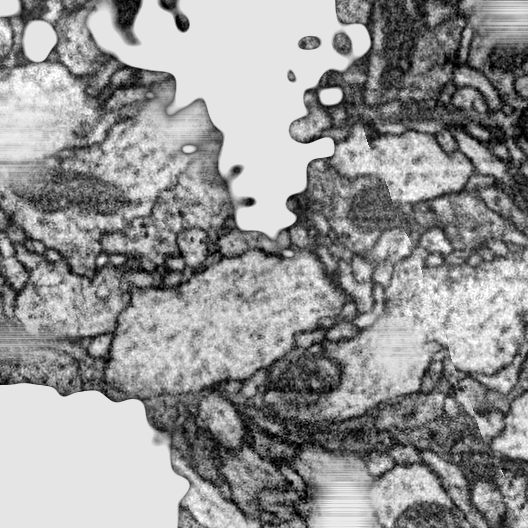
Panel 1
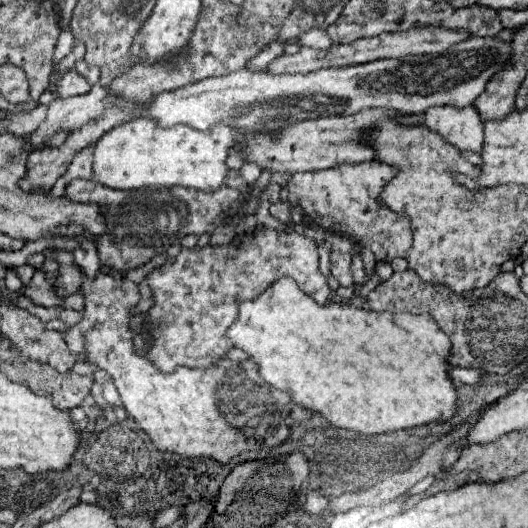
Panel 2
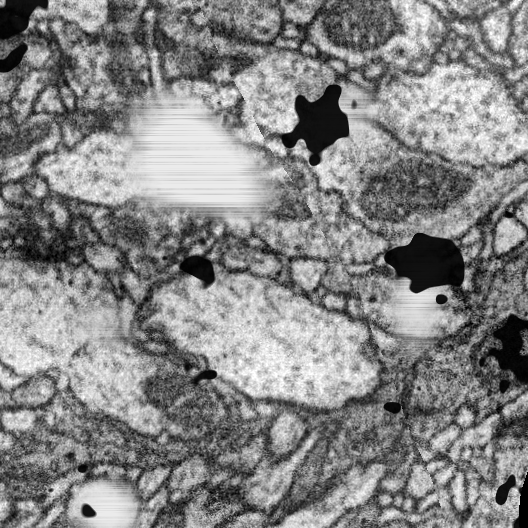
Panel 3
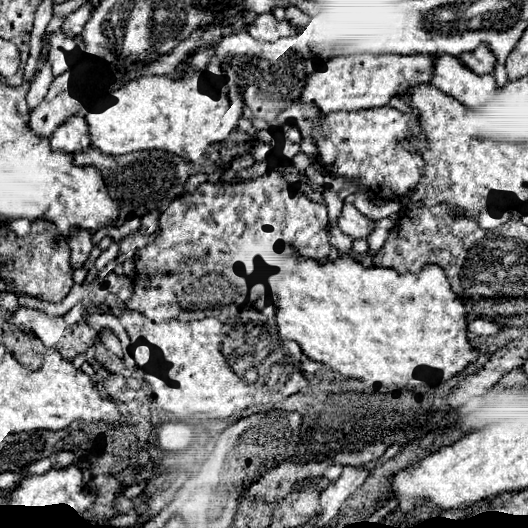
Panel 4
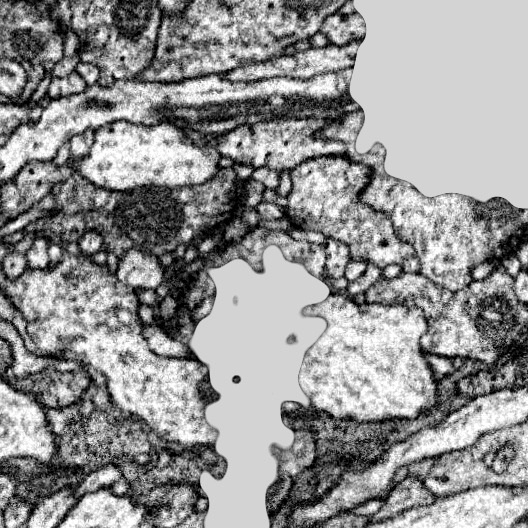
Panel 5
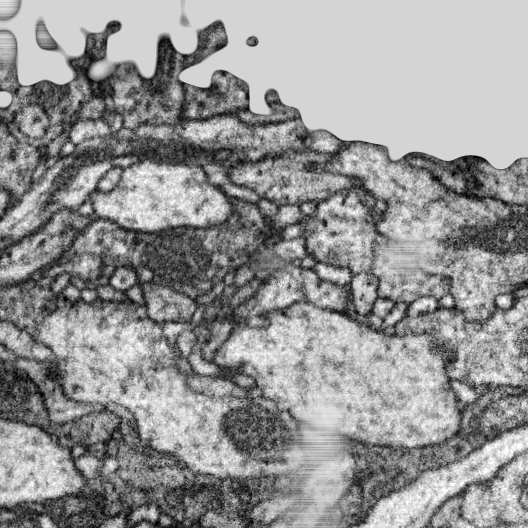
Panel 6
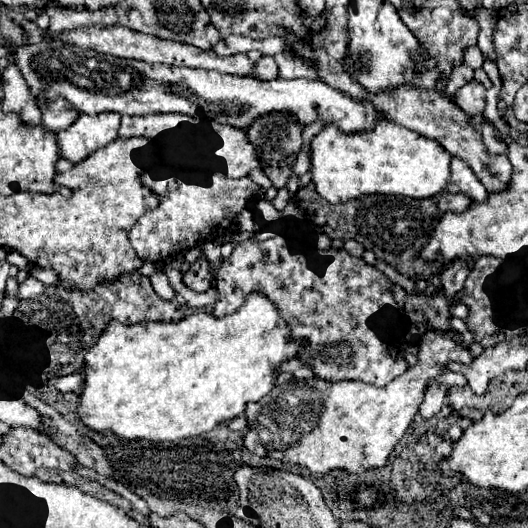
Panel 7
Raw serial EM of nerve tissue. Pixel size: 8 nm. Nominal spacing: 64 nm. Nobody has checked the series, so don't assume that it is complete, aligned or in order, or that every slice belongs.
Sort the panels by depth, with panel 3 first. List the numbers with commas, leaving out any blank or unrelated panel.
3, 1, 6, 5, 2, 7, 4

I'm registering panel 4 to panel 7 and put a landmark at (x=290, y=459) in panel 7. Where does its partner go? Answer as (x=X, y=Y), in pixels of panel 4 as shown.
(x=252, y=397)

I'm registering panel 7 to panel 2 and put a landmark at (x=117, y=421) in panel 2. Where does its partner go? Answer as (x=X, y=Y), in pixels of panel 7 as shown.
(x=424, y=431)

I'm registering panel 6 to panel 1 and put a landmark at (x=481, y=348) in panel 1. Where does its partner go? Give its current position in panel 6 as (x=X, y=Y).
(x=83, y=380)

